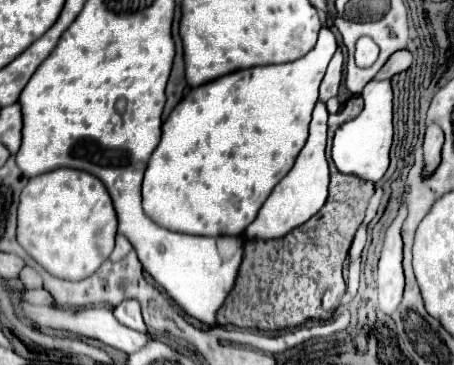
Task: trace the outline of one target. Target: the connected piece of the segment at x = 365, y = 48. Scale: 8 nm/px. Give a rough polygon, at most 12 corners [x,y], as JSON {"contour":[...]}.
{"contour":[[370,37],[356,43],[356,65],[370,67],[378,45]]}

